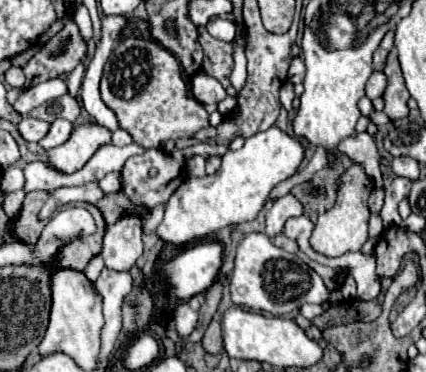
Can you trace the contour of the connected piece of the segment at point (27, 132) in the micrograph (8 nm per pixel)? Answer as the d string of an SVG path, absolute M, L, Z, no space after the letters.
M24 117L22 123L18 125L18 131L26 141L40 141L48 133L48 129L50 129L48 121L34 119L34 117Z

